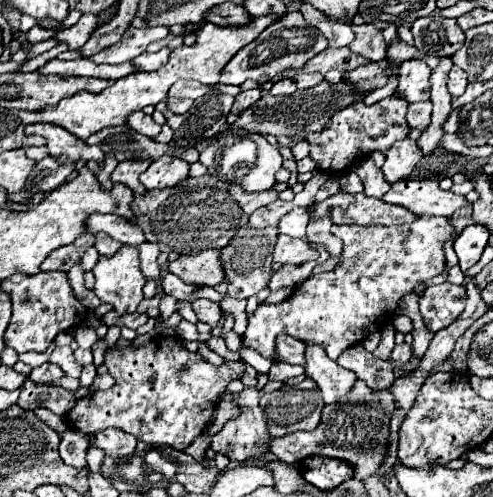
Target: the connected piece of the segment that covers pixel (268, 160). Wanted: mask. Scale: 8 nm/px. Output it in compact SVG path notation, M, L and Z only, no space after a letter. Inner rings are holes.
M252 135L252 139L258 143L258 157L250 169L250 183L242 183L242 187L246 191L266 191L276 183L274 173L282 167L282 155L262 135Z

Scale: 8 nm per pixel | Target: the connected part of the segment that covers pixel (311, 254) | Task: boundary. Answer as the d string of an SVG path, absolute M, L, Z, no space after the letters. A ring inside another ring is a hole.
M288 235L278 237L272 255L276 263L290 263L290 265L302 265L306 261L318 259L318 253L304 239L292 239Z

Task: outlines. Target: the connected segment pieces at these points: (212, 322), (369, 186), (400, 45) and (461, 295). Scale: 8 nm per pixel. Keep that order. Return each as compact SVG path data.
M196 299L192 303L192 309L198 315L198 319L202 323L208 323L210 327L216 327L218 321L220 321L220 315L222 315L220 305L214 303L214 301L210 301L210 299Z
M366 157L364 161L360 161L354 167L354 173L362 179L364 183L364 193L370 197L378 197L382 199L382 195L390 189L390 183L384 179L382 171L374 165L374 161L370 157Z
M394 39L394 41L390 43L390 46L388 47L388 61L390 61L390 65L400 65L400 63L412 59L412 57L420 57L420 59L424 59L422 53L418 53L414 47L406 45L404 41Z
M440 283L424 291L424 297L420 299L420 313L426 321L426 327L436 333L442 327L450 325L462 313L464 305L466 305L464 285Z

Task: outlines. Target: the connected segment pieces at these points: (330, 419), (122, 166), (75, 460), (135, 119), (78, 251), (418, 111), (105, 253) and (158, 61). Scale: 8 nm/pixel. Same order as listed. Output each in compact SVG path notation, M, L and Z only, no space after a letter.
M360 379L354 383L350 393L330 405L324 405L322 421L314 431L298 431L286 437L272 439L272 453L284 463L298 463L310 455L324 455L346 461L354 469L354 477L366 481L378 473L386 459L390 419L396 411L396 399L390 391L372 391Z
M152 159L122 161L122 163L118 163L118 167L116 167L114 173L112 173L112 181L130 187L134 193L146 193L146 187L138 181L138 177L140 177L142 171L148 169L150 163L152 163Z
M68 427L62 433L62 441L60 441L60 457L66 465L76 467L76 469L84 469L86 467L86 449L88 449L90 441L86 435L82 435L80 431Z
M134 111L134 115L128 117L128 127L132 127L134 131L146 135L146 137L156 137L160 133L160 125L154 123L154 119L142 111Z
M84 233L80 235L70 247L60 247L58 251L50 253L50 259L46 259L46 263L42 263L42 271L70 271L72 265L76 265L84 251L88 247L92 247L94 243L94 235L92 233Z
M422 101L422 103L410 103L408 105L408 115L406 121L410 125L410 129L418 129L418 131L426 131L426 127L430 125L430 101Z
M96 233L96 243L94 243L96 251L102 255L102 257L112 257L120 247L122 243L114 241L110 235L102 235L102 233Z
M162 47L156 53L142 53L140 57L134 59L134 63L142 71L156 71L158 67L162 67L170 59L170 53L172 53L170 47Z

